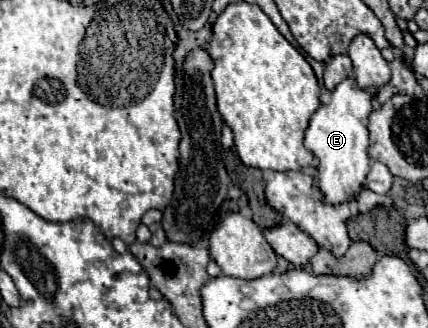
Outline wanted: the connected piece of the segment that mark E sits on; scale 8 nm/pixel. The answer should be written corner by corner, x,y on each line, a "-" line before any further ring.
346,77
332,91
332,99
326,105
320,105
306,129
304,145
318,157
318,185
324,189
324,199
332,203
350,201
364,187
370,157
368,157
368,115
372,113
374,93
360,89
354,77

